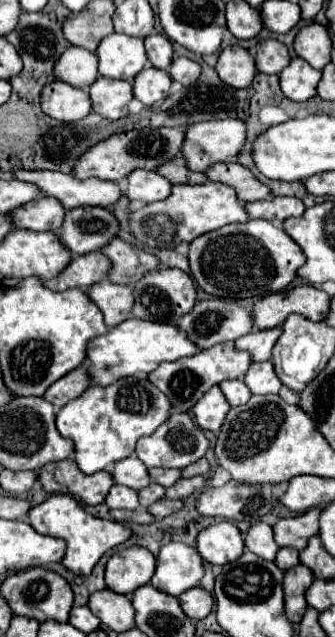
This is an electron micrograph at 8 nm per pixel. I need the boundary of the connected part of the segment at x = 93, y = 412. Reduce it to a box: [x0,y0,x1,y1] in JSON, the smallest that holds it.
[57,377,171,475]

